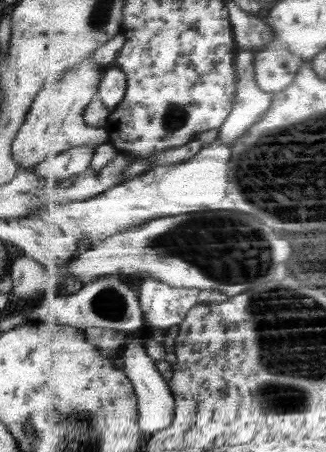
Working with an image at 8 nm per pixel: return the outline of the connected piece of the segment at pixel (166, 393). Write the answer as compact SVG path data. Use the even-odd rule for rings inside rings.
M130 340L123 350L123 357L126 362L126 372L134 383L134 390L138 394L141 408L141 430L150 436L173 426L175 422L175 410L177 410L177 399L171 390L171 385L163 373L157 367L158 360L149 355L147 342L141 340Z

